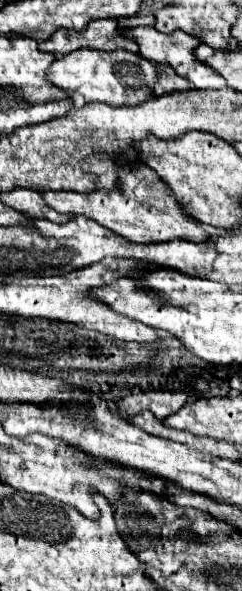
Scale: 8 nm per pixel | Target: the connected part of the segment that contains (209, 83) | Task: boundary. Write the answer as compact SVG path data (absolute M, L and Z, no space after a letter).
M136 27L128 31L130 37L134 37L140 45L140 55L144 59L152 59L152 63L156 65L170 65L180 77L186 77L190 83L196 85L196 89L218 89L224 87L224 77L216 75L216 71L212 71L208 65L200 63L200 59L196 59L194 51L200 43L200 39L194 39L192 35L184 33L184 31L174 31L174 33L160 33L154 27Z

